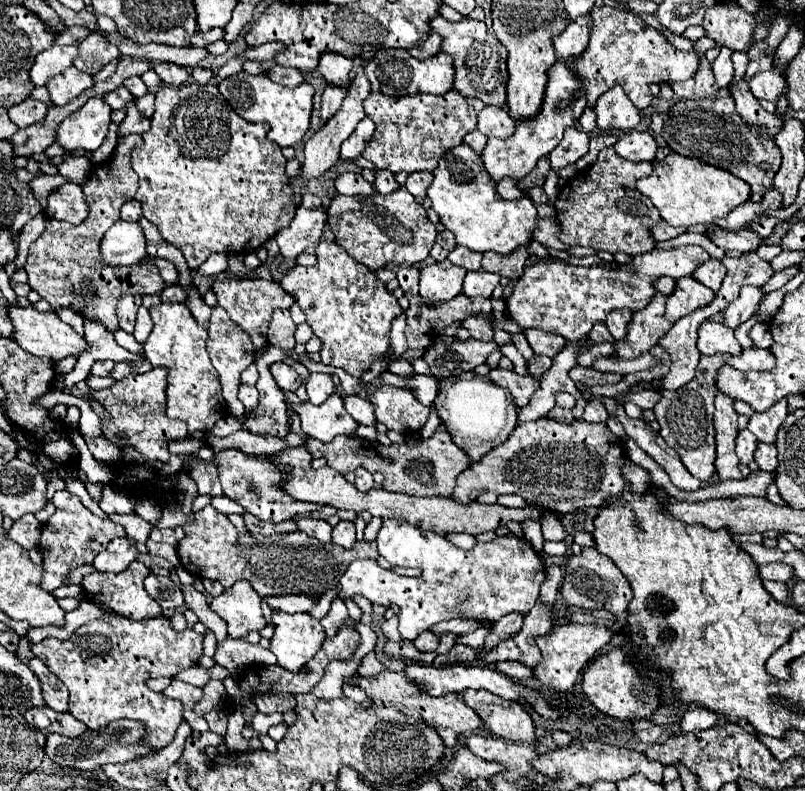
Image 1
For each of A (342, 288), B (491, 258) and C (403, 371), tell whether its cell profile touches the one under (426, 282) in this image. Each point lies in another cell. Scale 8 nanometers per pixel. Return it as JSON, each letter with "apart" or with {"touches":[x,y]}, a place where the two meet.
{"A":"apart","B":"apart","C":"apart"}

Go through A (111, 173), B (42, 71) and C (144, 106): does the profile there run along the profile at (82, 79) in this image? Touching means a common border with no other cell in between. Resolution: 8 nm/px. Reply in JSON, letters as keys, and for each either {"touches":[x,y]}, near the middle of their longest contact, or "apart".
{"A":"apart","B":{"touches":[58,73]},"C":"apart"}

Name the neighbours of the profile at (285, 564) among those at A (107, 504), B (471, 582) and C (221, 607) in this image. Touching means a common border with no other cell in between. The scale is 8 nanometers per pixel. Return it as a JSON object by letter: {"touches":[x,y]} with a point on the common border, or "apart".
{"A":"apart","B":{"touches":[377,548]},"C":{"touches":[250,585]}}

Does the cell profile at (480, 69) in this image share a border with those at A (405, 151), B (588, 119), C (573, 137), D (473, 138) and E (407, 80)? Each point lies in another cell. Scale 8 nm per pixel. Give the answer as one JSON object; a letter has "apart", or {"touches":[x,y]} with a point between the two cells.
{"A":{"touches":[469,96]},"B":"apart","C":"apart","D":"apart","E":{"touches":[453,66]}}

